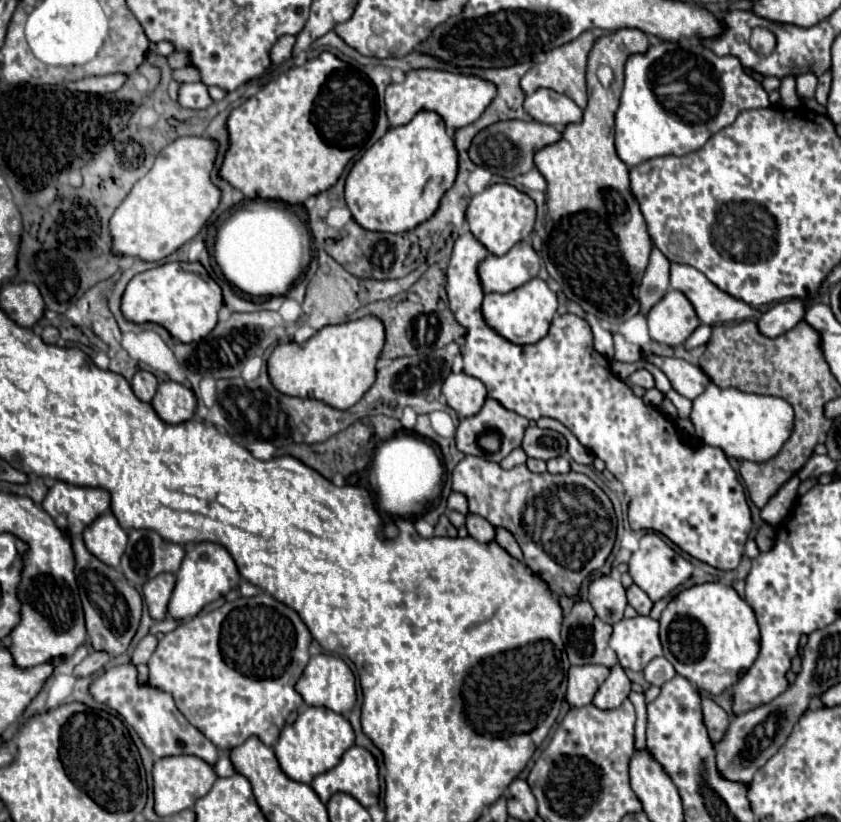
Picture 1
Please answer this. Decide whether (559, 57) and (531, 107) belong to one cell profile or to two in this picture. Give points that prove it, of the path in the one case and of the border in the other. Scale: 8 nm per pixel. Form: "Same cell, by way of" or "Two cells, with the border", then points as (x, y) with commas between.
Two cells, with the border (526, 95), (530, 95), (542, 88), (552, 89), (557, 91), (557, 93), (567, 95), (584, 110)

